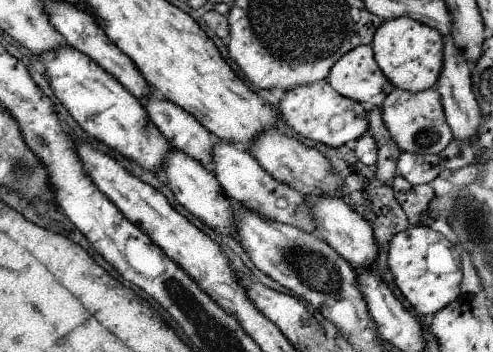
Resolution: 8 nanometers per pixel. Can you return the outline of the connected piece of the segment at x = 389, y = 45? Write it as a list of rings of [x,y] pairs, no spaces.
[[[408,16],[386,21],[376,29],[371,43],[374,59],[395,88],[418,93],[434,88],[442,71],[443,35]]]

